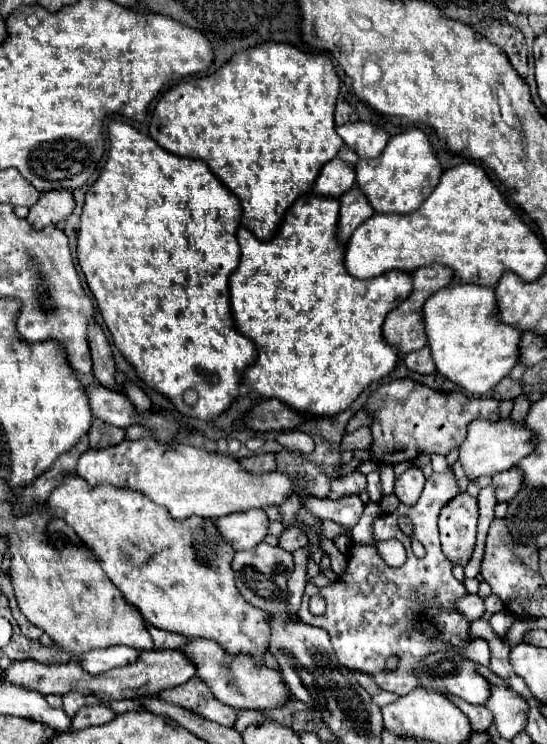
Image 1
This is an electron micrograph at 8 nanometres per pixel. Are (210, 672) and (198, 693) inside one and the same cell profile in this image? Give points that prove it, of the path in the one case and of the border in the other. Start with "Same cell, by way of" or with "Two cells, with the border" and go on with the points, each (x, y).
Two cells, with the border (195, 675), (198, 675), (203, 680), (203, 683), (206, 683), (212, 689), (213, 695), (220, 702), (231, 706), (238, 712)

